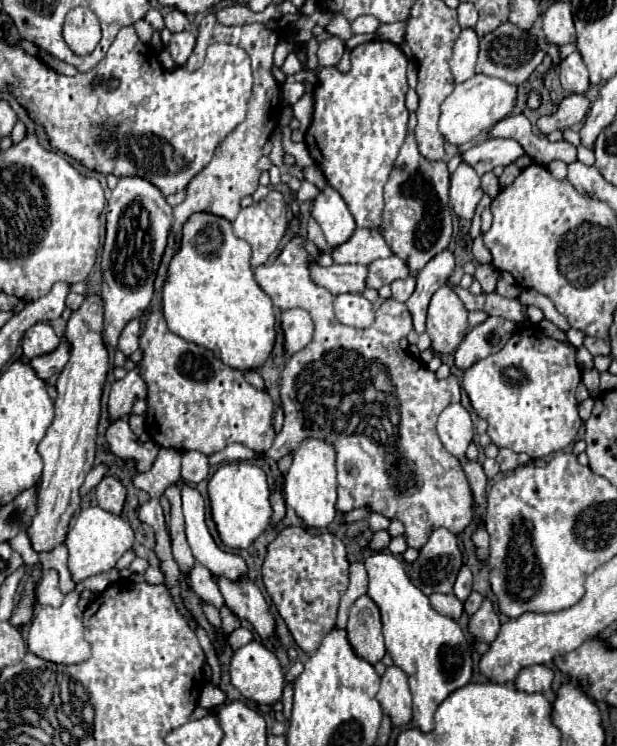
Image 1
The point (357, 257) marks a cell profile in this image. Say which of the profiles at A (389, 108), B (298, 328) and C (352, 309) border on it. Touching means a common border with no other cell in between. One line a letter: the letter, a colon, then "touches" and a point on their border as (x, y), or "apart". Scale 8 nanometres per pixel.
A: touches (368, 227)
B: apart
C: apart

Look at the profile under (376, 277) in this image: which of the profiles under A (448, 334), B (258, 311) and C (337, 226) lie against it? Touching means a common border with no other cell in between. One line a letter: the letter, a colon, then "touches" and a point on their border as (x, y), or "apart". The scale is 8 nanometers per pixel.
A: apart
B: apart
C: apart

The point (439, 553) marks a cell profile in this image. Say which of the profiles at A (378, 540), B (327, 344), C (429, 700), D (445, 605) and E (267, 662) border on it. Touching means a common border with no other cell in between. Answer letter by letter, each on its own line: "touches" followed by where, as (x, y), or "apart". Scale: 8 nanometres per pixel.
A: apart
B: touches (435, 529)
C: touches (414, 583)
D: touches (441, 593)
E: apart

